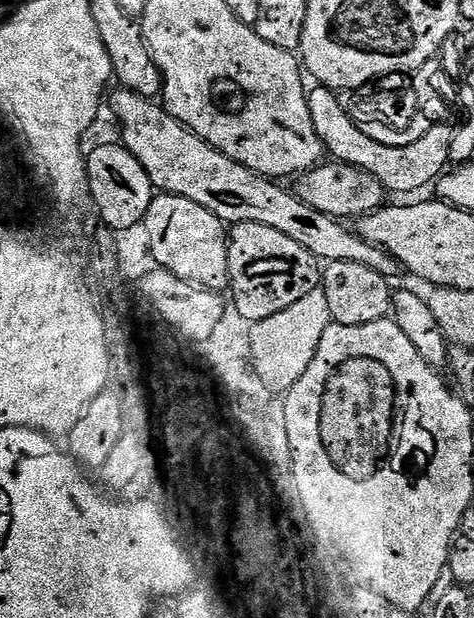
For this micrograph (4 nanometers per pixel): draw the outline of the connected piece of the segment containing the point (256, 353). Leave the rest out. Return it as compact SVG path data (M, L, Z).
M322 287L315 288L313 294L305 294L301 302L293 302L289 310L281 310L281 314L273 314L273 318L254 321L250 325L251 363L254 375L268 389L291 388L301 378L301 374L309 370L309 362L313 362L321 346L321 338L332 323L329 302L325 298Z

